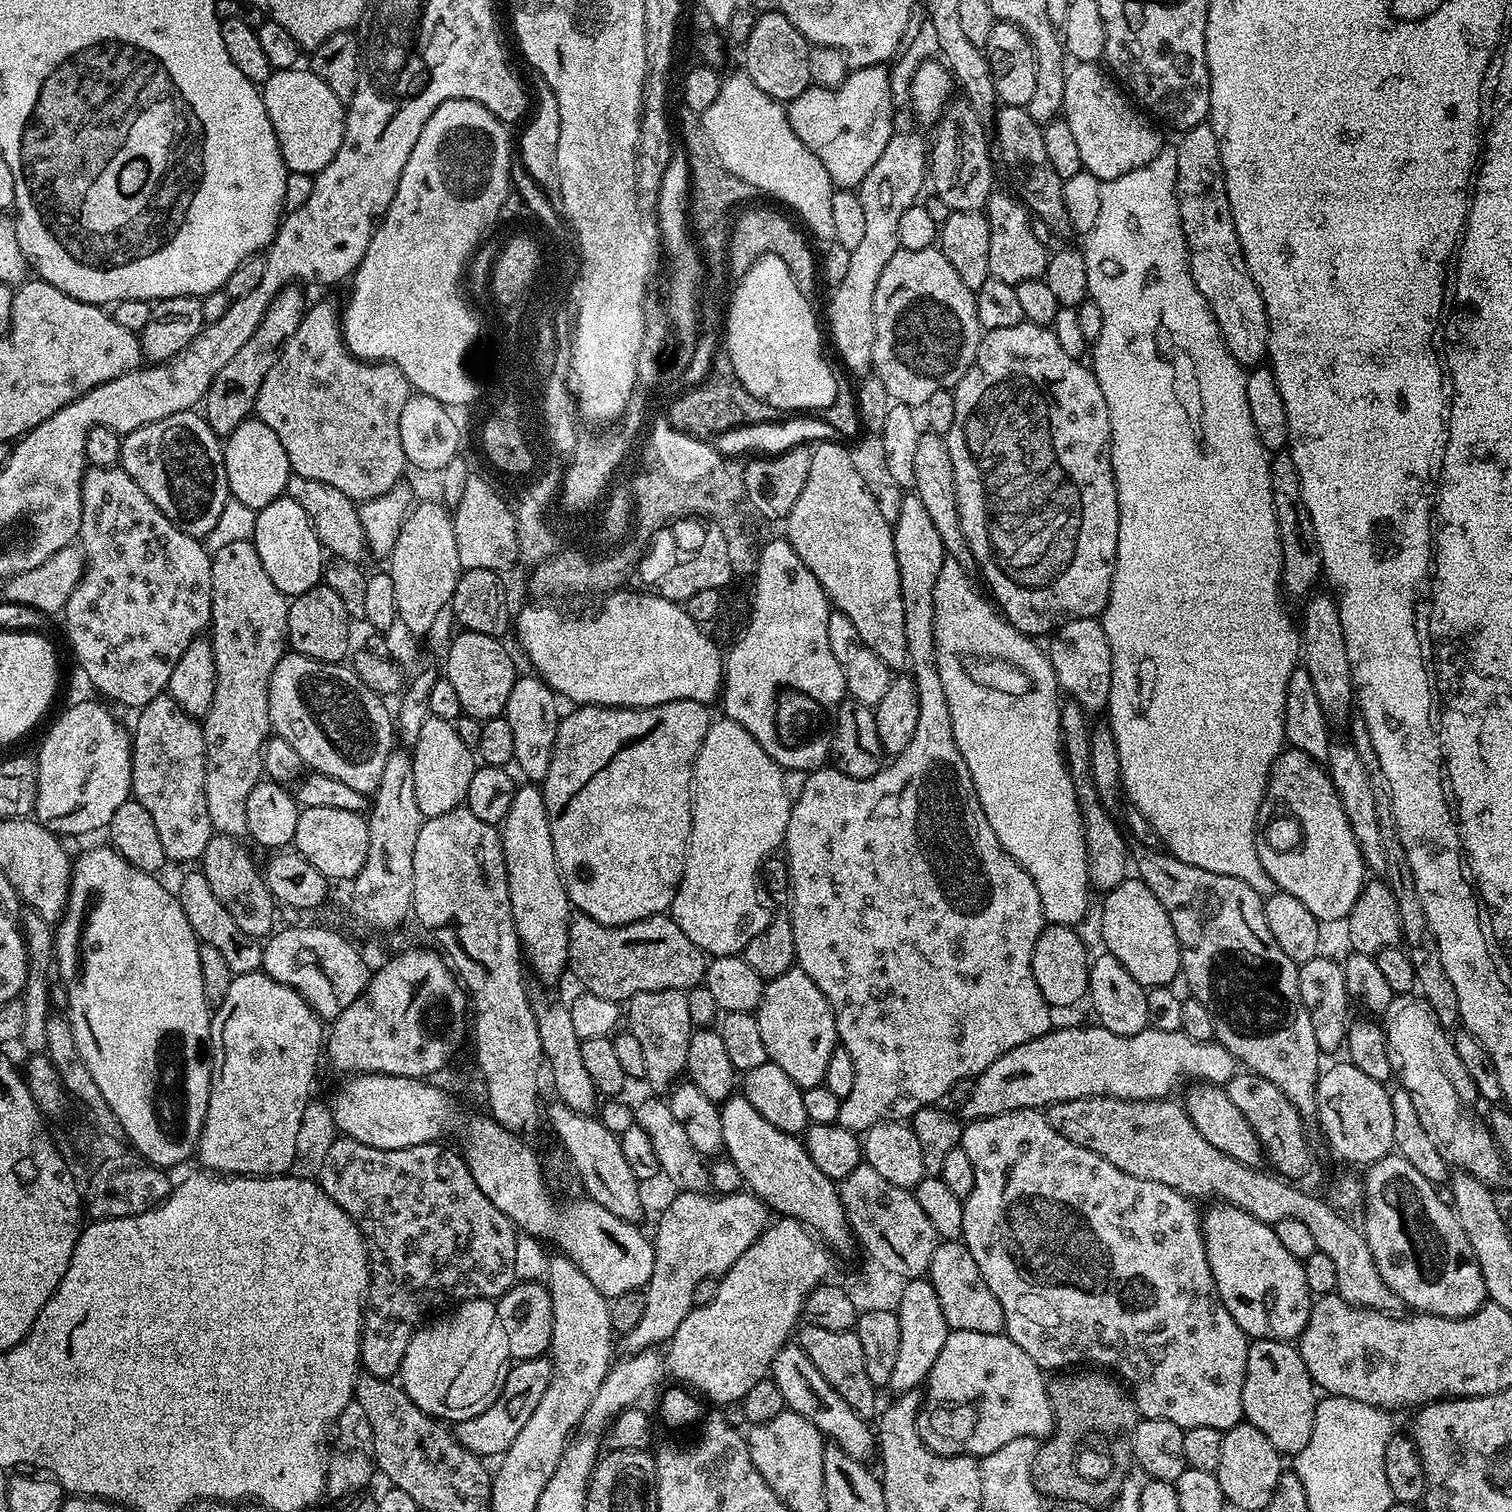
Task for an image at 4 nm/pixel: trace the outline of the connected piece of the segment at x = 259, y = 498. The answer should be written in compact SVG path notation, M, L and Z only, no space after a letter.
M258 418L243 420L223 441L224 465L231 499L257 510L270 506L288 491L288 478L293 475L286 450L278 442L278 434Z

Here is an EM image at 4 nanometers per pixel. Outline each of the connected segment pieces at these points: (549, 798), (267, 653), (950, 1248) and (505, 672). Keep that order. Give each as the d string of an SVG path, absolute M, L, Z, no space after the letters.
M675 700L649 708L576 706L571 710L573 712L569 716L567 713L558 726L554 738L554 750L550 758L550 770L542 781L542 791L550 822L550 838L554 842L554 854L560 867L560 877L564 880L564 889L568 891L569 905L577 913L594 918L594 922L611 928L626 926L651 916L667 913L680 888L680 880L684 876L684 863L688 857L688 839L692 833L694 769L696 755L708 733L709 709L693 700Z
M251 540L246 542L229 542L225 548L211 553L212 557L212 622L210 625L210 639L214 650L214 666L216 667L216 685L214 686L214 702L210 702L210 710L202 717L204 729L204 745L206 746L206 811L210 814L213 829L222 836L239 837L242 832L242 805L246 798L250 798L250 790L260 783L264 771L264 744L268 741L272 723L268 717L268 683L274 674L274 666L278 666L280 659L286 655L286 641L288 638L288 605L289 597L282 595L278 586L270 582L270 574L262 567L262 558L258 558L258 550Z
M963 1239L940 1240L926 1276L932 1281L934 1294L938 1294L938 1303L942 1306L942 1314L951 1331L970 1330L982 1334L1000 1334L1005 1331L1002 1306L998 1298L994 1298L990 1286L986 1286L982 1270L978 1270L978 1262L974 1262L974 1254L970 1254Z
M467 630L459 634L461 636L453 635L447 645L448 657L442 660L442 672L454 685L454 691L462 702L463 715L481 722L504 715L504 707L518 675L511 654L500 645L497 637Z

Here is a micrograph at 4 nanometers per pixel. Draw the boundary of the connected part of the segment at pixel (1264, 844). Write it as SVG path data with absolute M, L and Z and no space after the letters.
M1291 746L1285 747L1283 753L1276 759L1270 774L1268 775L1268 789L1264 795L1264 801L1260 807L1260 818L1258 821L1258 847L1260 850L1260 861L1262 866L1268 869L1270 875L1276 877L1276 886L1279 891L1292 892L1294 898L1298 898L1310 910L1310 914L1314 914L1316 919L1321 922L1327 920L1336 920L1347 917L1348 909L1354 906L1357 892L1364 889L1366 883L1366 867L1362 854L1357 851L1354 838L1354 832L1349 828L1346 814L1341 811L1340 799L1334 794L1332 782L1326 778L1326 768L1323 763L1316 761L1314 758L1305 756L1299 748Z

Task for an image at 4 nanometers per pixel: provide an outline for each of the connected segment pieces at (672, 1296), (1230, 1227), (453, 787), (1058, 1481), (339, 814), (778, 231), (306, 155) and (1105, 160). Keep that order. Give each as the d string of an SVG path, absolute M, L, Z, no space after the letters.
M677 1191L676 1197L665 1206L656 1224L656 1236L651 1237L654 1270L643 1289L646 1311L638 1326L622 1336L629 1353L646 1352L671 1340L682 1318L694 1307L694 1286L702 1278L723 1276L760 1237L770 1220L769 1209L751 1191L743 1191L728 1192L725 1196Z
M1216 1202L1213 1205L1213 1208L1208 1213L1205 1211L1202 1216L1204 1245L1216 1289L1226 1310L1230 1310L1234 1322L1238 1322L1245 1336L1252 1340L1295 1341L1304 1333L1314 1303L1313 1294L1306 1286L1306 1270L1303 1263L1282 1247L1282 1242L1278 1242L1278 1234L1274 1234L1272 1225L1264 1224L1233 1204Z
M429 716L411 753L414 766L414 802L418 802L421 817L446 814L467 801L470 778L474 778L478 760L473 749L468 748L462 738L458 738L458 730L453 721Z
M1068 1370L1063 1374L1056 1376L1047 1381L1048 1397L1050 1398L1050 1406L1052 1407L1052 1435L1047 1437L1039 1445L1037 1456L1034 1458L1033 1464L1033 1484L1037 1491L1045 1497L1053 1496L1056 1500L1069 1500L1072 1504L1092 1504L1095 1500L1099 1502L1107 1502L1116 1494L1117 1487L1124 1481L1126 1474L1130 1471L1134 1464L1132 1455L1132 1435L1138 1423L1138 1413L1136 1410L1136 1401L1132 1399L1129 1389L1115 1375L1109 1374L1104 1370Z
M330 806L305 808L298 818L294 841L295 851L310 862L330 882L355 880L366 862L368 849L368 822L361 813L350 810L330 810Z
M751 208L744 210L749 210L749 212L741 211L731 225L728 242L730 268L733 268L736 274L742 274L759 256L777 256L782 258L782 262L786 262L794 282L798 282L802 291L806 294L812 294L812 291L816 288L816 276L818 280L818 260L817 257L816 260L812 257L812 252L808 249L807 242L804 241L805 233L799 227L796 229L783 216L783 214L785 215L783 211L780 211L780 213L771 212L768 208Z
M297 66L275 69L272 77L263 84L262 95L266 114L270 114L270 126L274 126L280 153L289 172L307 172L309 174L321 172L332 161L334 154L338 154L344 137L346 108L338 98L334 98L334 90L330 90L330 86L326 86L326 82L322 82L322 78L318 78L318 74L314 74L307 67Z
M1076 62L1069 67L1062 118L1070 126L1074 143L1082 154L1083 171L1094 174L1102 182L1113 180L1130 170L1138 170L1138 166L1146 166L1146 162L1158 155L1162 141L1156 133L1157 125L1147 115L1140 116L1139 111L1099 63Z

